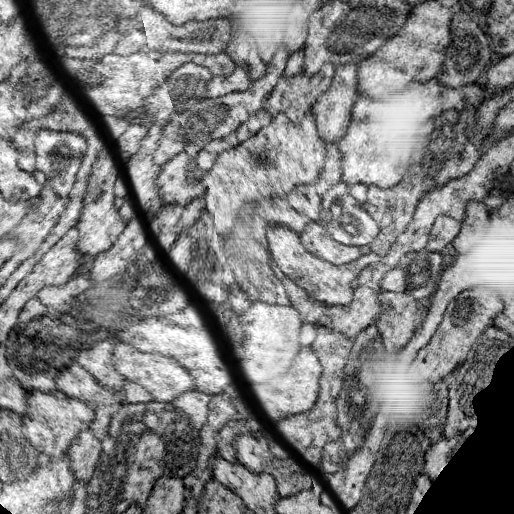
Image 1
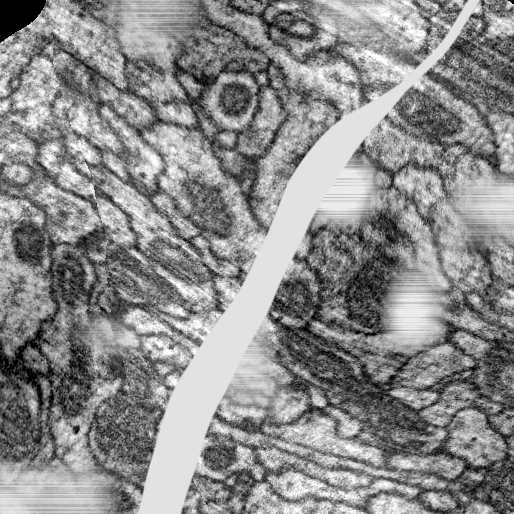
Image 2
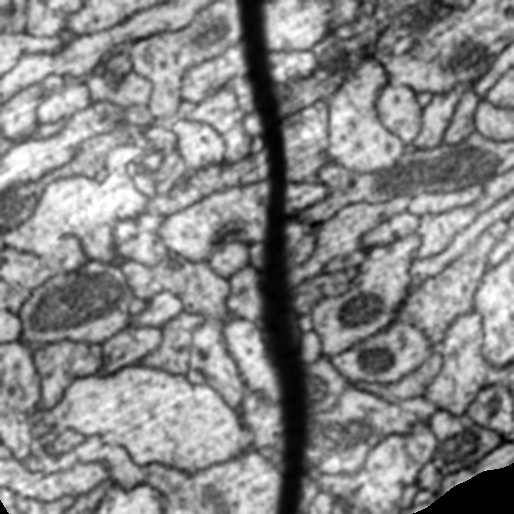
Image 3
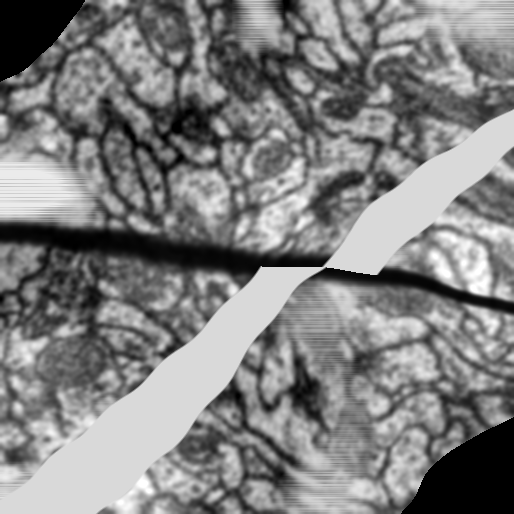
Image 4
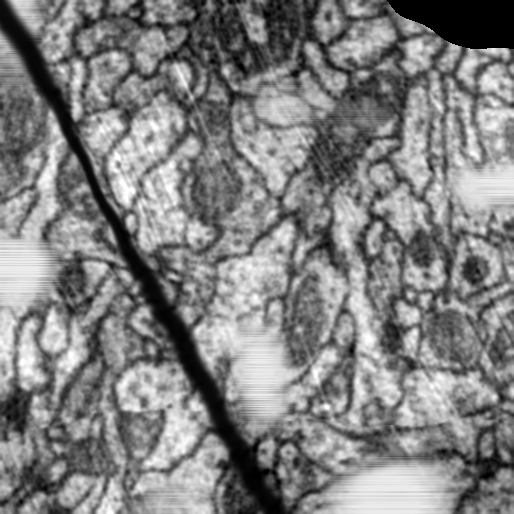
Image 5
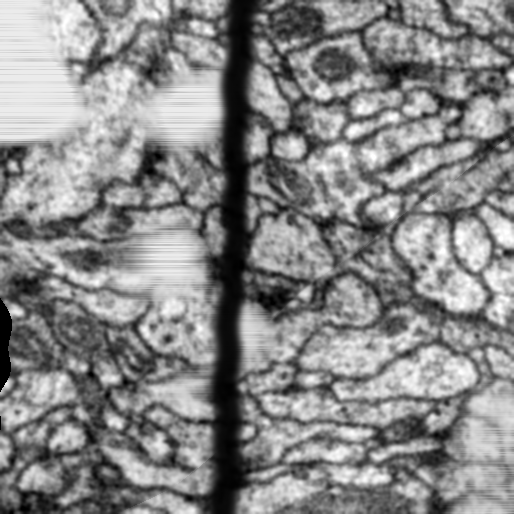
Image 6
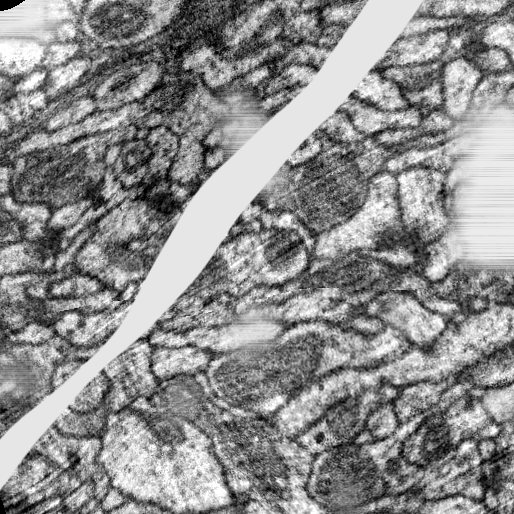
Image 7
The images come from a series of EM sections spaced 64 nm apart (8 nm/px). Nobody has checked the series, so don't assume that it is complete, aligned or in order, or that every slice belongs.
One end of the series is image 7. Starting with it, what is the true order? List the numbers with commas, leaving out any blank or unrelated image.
7, 4, 2, 1, 5, 3, 6

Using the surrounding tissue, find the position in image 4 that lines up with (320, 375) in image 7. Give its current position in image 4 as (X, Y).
(152, 311)

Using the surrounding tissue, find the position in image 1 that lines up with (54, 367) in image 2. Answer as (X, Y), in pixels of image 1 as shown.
(118, 63)

